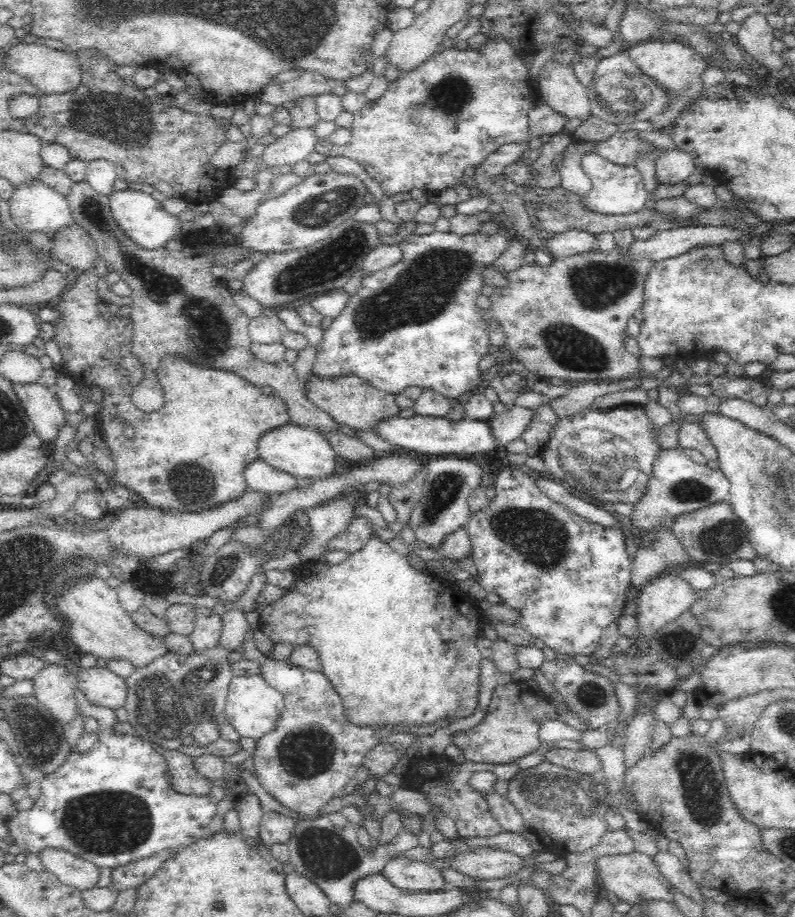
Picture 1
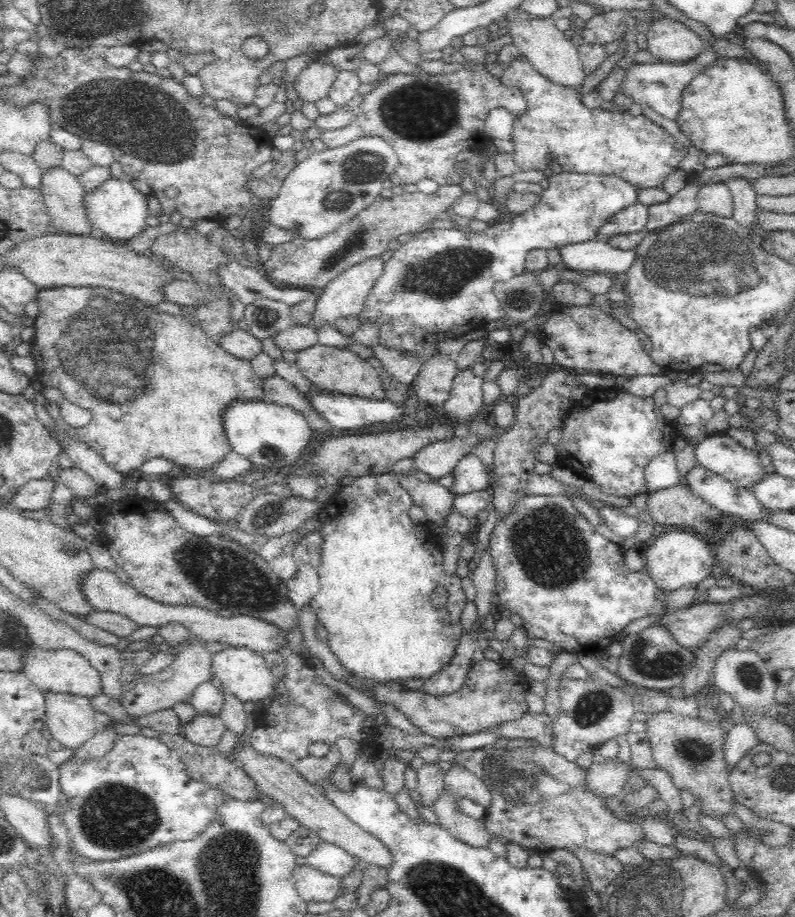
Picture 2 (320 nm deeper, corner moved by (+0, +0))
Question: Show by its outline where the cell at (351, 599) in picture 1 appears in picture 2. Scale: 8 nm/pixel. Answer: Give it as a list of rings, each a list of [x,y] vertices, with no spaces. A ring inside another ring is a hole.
[[[370,474],[366,476],[354,477],[348,485],[342,485],[335,490],[328,500],[323,504],[323,508],[318,512],[320,526],[316,531],[322,533],[322,553],[320,566],[317,568],[319,574],[320,591],[310,600],[310,607],[318,615],[318,621],[328,632],[327,644],[330,650],[338,657],[342,667],[358,679],[365,682],[401,682],[408,678],[422,678],[428,681],[436,675],[454,657],[456,648],[460,643],[460,638],[464,631],[462,627],[461,615],[465,605],[469,602],[462,587],[462,579],[457,573],[447,574],[444,571],[443,554],[440,542],[432,531],[429,523],[414,523],[408,515],[408,509],[412,506],[413,500],[410,493],[400,486],[396,475]],[[439,587],[444,587],[448,592],[448,602],[444,608],[435,608],[431,602],[431,597]]]

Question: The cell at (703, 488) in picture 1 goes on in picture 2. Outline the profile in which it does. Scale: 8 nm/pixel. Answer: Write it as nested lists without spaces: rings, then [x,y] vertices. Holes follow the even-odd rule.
[[[727,434],[706,436],[695,448],[697,464],[711,470],[736,486],[750,489],[766,474],[760,461],[760,452],[744,448]]]

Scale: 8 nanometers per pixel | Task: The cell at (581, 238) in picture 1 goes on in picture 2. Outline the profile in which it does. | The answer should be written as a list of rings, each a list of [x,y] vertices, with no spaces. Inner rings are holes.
[[[637,201],[635,204],[616,212],[599,228],[597,238],[606,241],[614,234],[641,232],[649,217],[649,207]]]

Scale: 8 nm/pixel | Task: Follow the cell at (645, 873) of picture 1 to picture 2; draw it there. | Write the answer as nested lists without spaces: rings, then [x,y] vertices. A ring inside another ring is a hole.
[[[498,737],[494,744],[489,746],[484,746],[484,748],[478,748],[473,750],[460,750],[458,754],[453,759],[453,762],[458,763],[460,766],[467,768],[470,772],[473,772],[478,778],[483,780],[483,783],[490,789],[491,800],[490,804],[485,807],[485,814],[482,817],[482,822],[486,831],[491,834],[491,836],[503,837],[508,841],[516,842],[522,846],[528,847],[532,852],[547,853],[554,848],[588,848],[592,852],[600,852],[600,854],[610,854],[613,855],[618,848],[630,848],[634,847],[634,844],[640,840],[640,838],[645,838],[644,831],[638,823],[632,823],[632,821],[622,821],[618,817],[614,817],[612,810],[604,802],[604,797],[599,797],[598,795],[585,791],[582,784],[584,784],[584,776],[586,776],[587,770],[583,770],[576,765],[575,762],[570,762],[568,759],[560,756],[556,751],[550,747],[541,746],[534,739],[522,739],[522,738],[505,738]]]

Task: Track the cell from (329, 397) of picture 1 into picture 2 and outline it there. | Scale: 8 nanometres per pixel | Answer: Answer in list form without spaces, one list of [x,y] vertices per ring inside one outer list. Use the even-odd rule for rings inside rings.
[[[312,344],[295,352],[298,370],[313,384],[326,392],[338,392],[376,400],[385,398],[384,387],[377,370],[367,361],[346,347]]]

